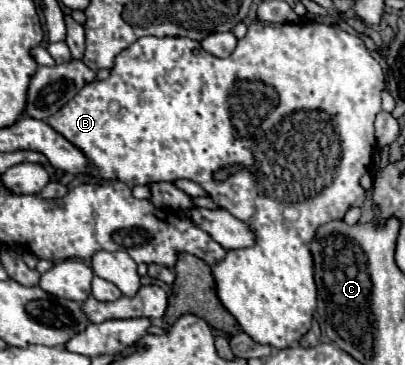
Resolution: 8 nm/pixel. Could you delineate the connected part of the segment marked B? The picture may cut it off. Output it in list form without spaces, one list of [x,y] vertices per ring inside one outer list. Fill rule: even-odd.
[[[254,21],[248,27],[244,39],[238,41],[238,47],[226,59],[218,59],[202,49],[198,41],[188,37],[140,37],[136,43],[120,51],[114,59],[114,67],[110,69],[110,77],[106,81],[90,83],[78,91],[78,95],[66,103],[56,115],[48,119],[48,123],[62,133],[70,143],[80,147],[84,155],[92,161],[96,177],[118,179],[128,187],[148,185],[154,181],[174,181],[176,177],[186,177],[190,181],[200,183],[200,187],[208,193],[208,197],[220,207],[232,213],[236,219],[248,223],[256,235],[256,243],[244,249],[230,249],[220,263],[212,265],[212,275],[216,281],[216,293],[222,305],[236,317],[240,327],[256,341],[268,343],[276,349],[290,347],[296,343],[308,329],[316,309],[316,283],[314,283],[314,267],[312,267],[312,251],[308,243],[316,235],[316,227],[344,219],[350,207],[362,207],[366,199],[366,191],[360,185],[360,177],[368,171],[372,164],[374,145],[376,143],[374,121],[380,111],[380,91],[384,89],[384,73],[380,63],[370,55],[366,45],[358,35],[350,35],[340,27],[324,25],[324,23],[262,23]],[[284,209],[296,209],[298,217],[294,221],[284,217]]]

